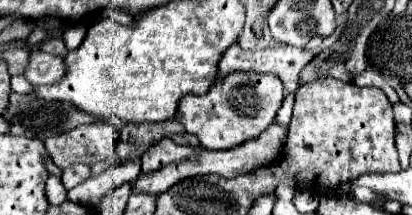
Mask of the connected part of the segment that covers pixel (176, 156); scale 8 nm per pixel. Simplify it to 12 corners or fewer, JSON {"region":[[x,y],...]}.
{"region":[[171,138],[143,154],[143,172],[199,154],[203,148],[183,148]]}

